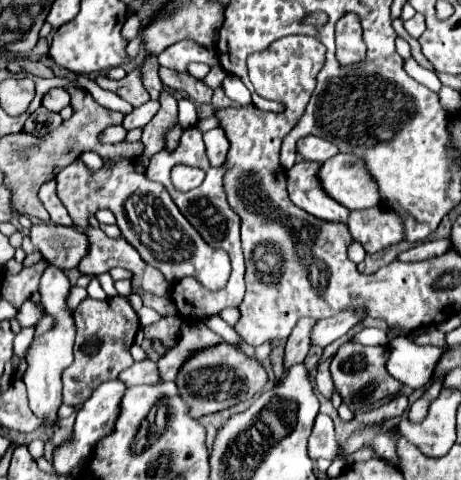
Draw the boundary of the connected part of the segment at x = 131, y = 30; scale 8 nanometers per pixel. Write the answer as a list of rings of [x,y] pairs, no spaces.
[[[130,17],[122,27],[122,35],[126,41],[132,41],[140,33],[140,29],[142,29],[142,21],[138,17]]]

